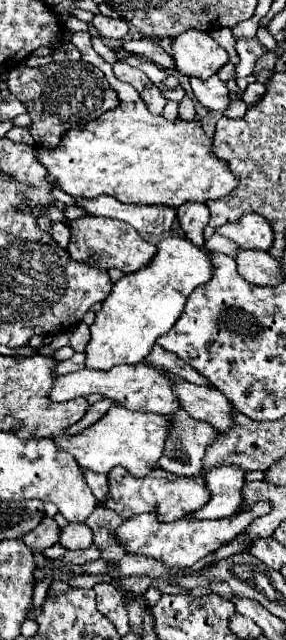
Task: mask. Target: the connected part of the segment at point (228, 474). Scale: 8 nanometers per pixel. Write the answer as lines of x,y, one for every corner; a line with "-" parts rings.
222,465
204,475
204,481
210,489
210,501
192,513
194,519
222,519
240,511
244,505
244,481
246,471
238,465

